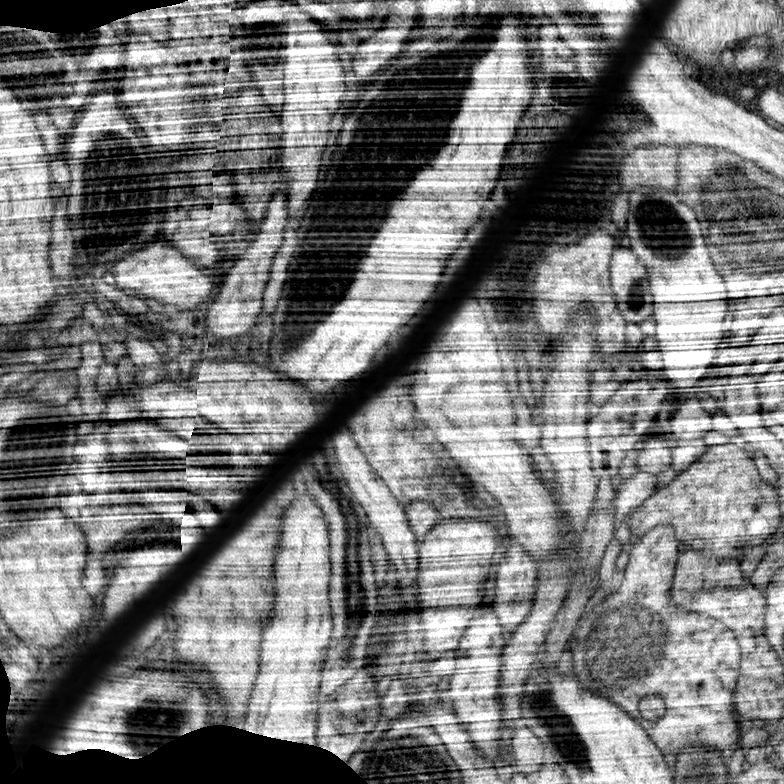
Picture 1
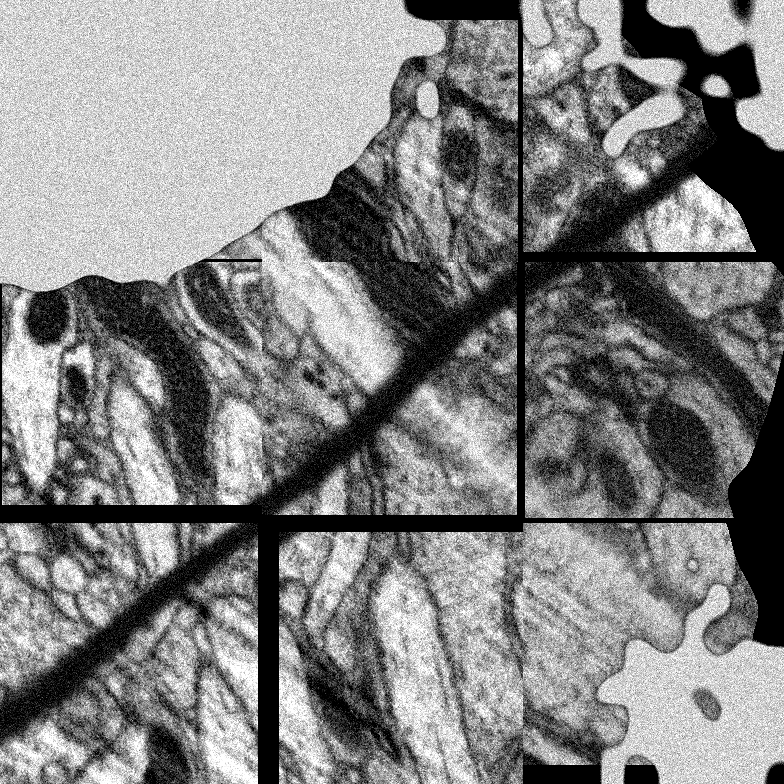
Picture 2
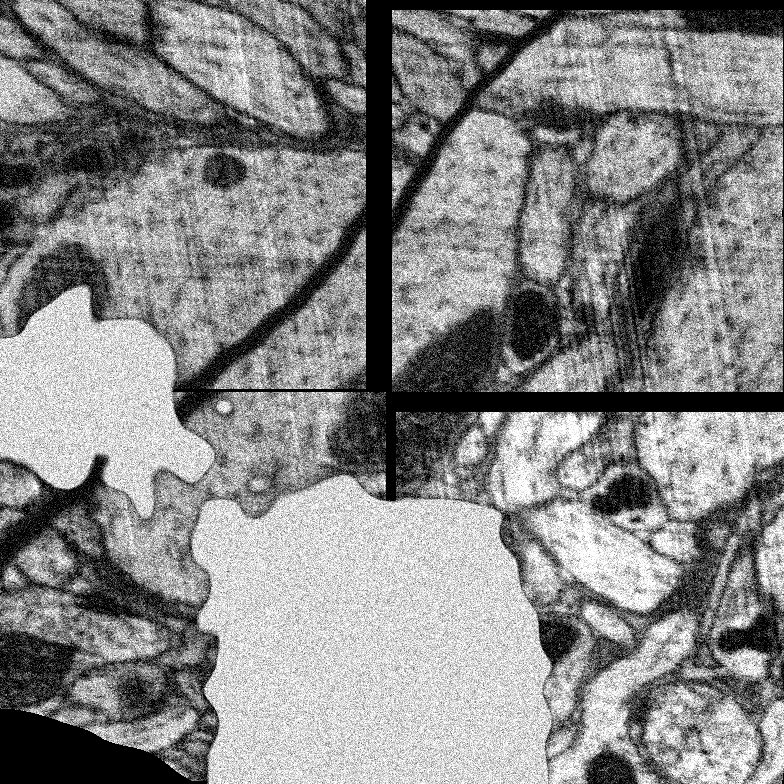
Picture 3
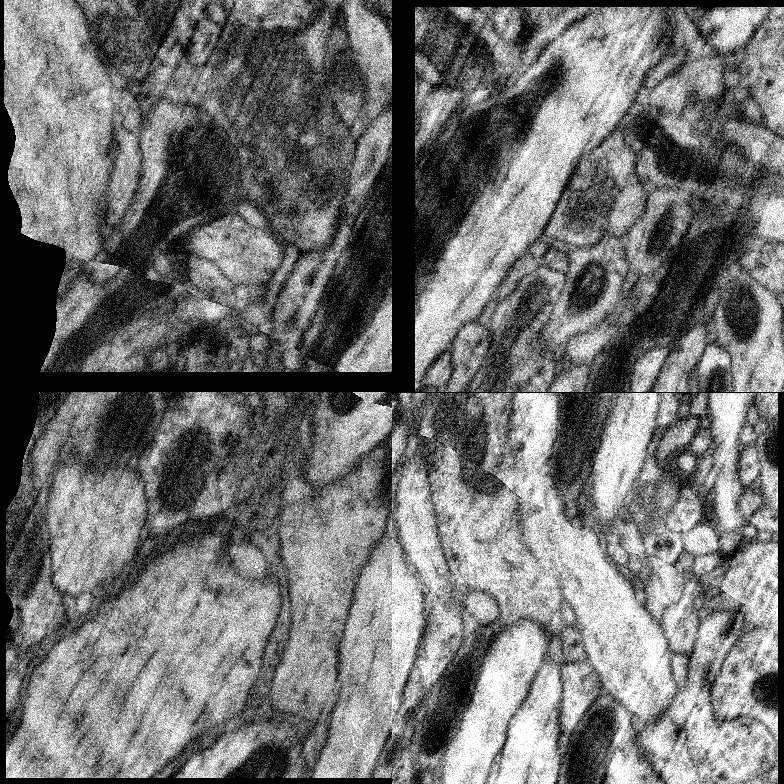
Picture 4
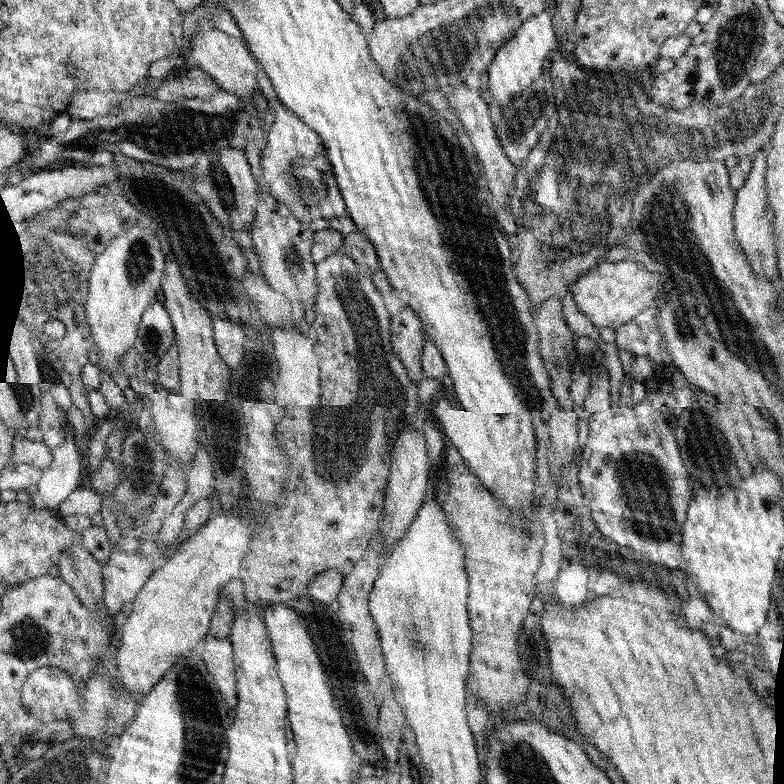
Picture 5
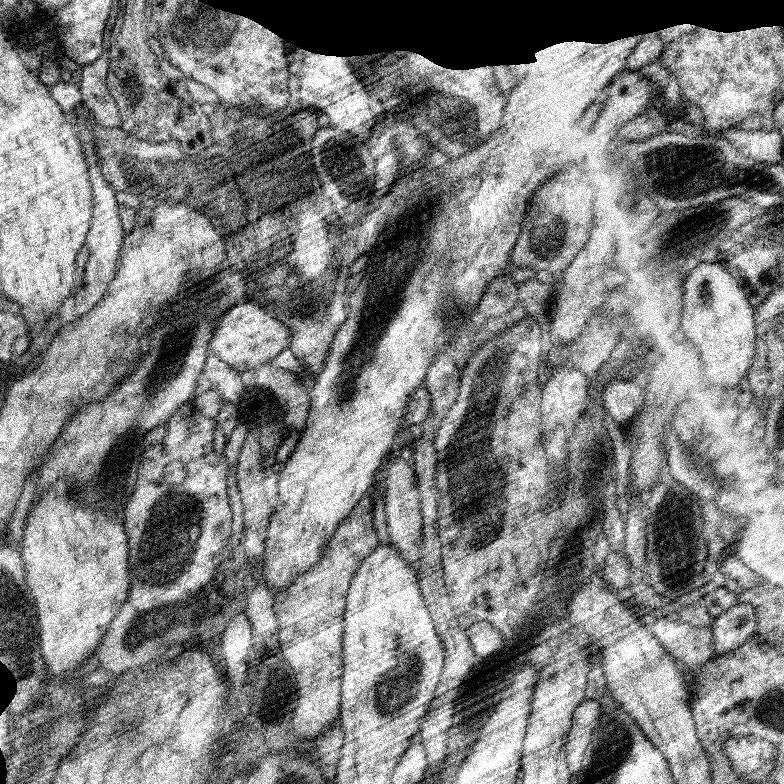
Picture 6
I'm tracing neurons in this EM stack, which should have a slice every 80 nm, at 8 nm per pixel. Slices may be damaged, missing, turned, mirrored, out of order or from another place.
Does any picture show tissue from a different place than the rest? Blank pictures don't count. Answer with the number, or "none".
3

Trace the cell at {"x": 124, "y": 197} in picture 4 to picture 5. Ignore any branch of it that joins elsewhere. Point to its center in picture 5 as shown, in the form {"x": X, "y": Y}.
{"x": 751, "y": 229}

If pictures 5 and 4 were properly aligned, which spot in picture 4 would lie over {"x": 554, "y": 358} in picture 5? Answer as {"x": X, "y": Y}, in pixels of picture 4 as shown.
{"x": 298, "y": 322}

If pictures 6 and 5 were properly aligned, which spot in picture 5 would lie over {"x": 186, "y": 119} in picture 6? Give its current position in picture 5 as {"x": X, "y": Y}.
{"x": 679, "y": 78}

